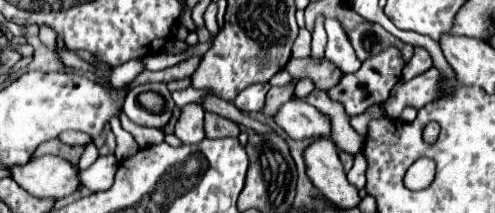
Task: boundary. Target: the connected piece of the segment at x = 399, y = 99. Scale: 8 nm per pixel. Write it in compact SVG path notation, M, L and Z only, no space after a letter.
M430 68L412 80L396 82L386 100L386 114L392 118L392 114L402 114L406 106L420 110L424 104L434 102L438 98L438 74L436 68Z

